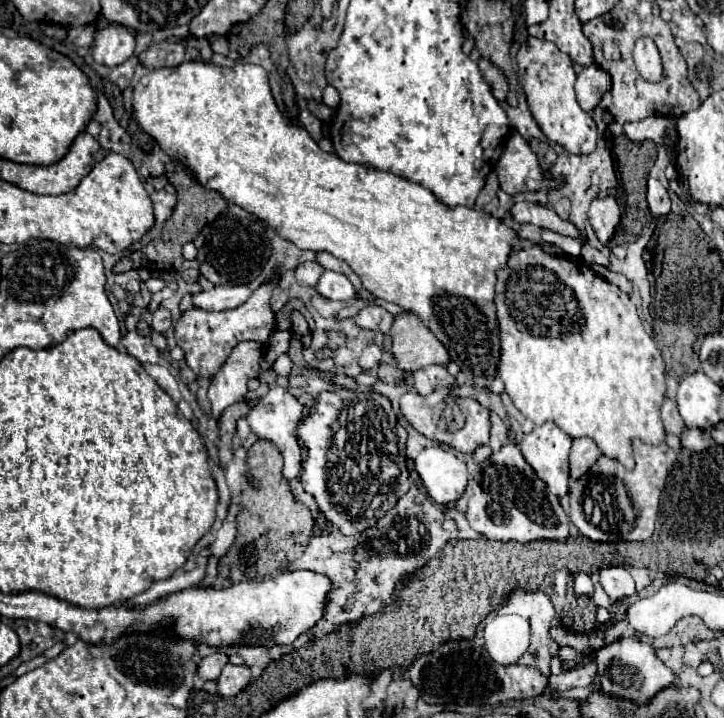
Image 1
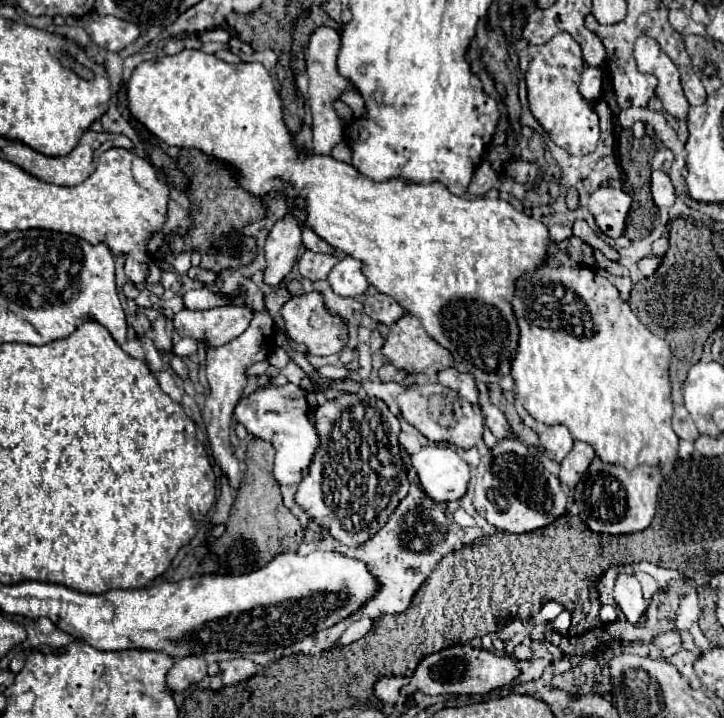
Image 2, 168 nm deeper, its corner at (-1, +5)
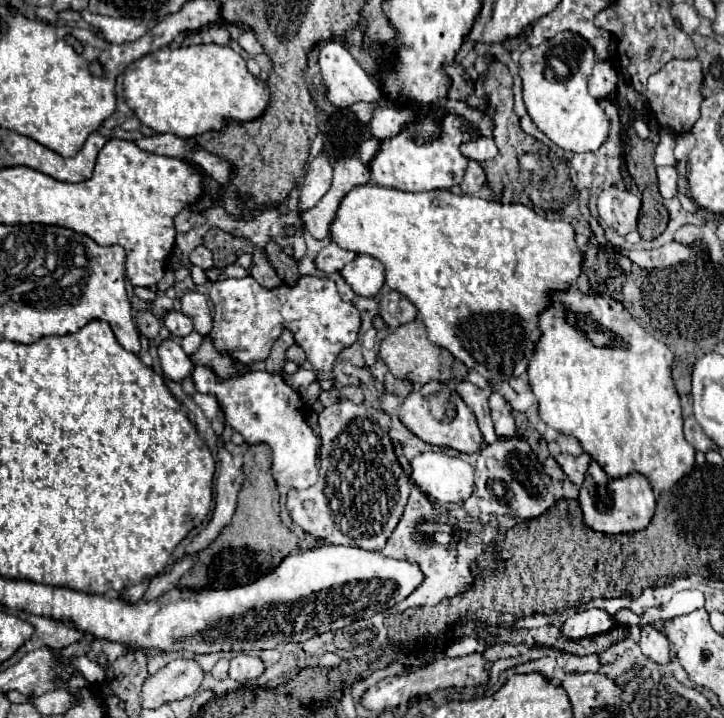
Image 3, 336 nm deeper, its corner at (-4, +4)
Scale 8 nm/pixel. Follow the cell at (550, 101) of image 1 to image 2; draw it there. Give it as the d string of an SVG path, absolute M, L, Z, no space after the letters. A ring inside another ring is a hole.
M558 33L548 43L528 45L518 55L520 71L524 73L528 85L530 111L536 117L536 121L544 127L550 139L568 153L572 155L592 153L600 139L600 127L596 111L584 101L584 97L578 91L580 73L584 69L580 45L568 33Z

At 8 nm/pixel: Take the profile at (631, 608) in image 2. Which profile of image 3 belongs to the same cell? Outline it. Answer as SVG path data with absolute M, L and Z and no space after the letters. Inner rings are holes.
M657 626L641 628L639 646L641 646L641 652L653 662L657 662L657 664L669 664L671 662L669 640L663 636L661 628L657 628Z

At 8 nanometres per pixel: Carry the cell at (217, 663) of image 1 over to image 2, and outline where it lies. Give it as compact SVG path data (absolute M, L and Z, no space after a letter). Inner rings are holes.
M196 655L176 659L174 667L168 673L168 687L176 691L184 691L192 683L200 683L206 675L206 661Z

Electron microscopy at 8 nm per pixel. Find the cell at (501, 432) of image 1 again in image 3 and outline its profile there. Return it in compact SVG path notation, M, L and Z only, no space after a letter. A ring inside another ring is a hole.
M491 392L489 396L489 408L491 408L491 418L495 424L495 434L499 438L509 438L515 436L515 420L511 414L511 406L509 402L499 394L499 392Z

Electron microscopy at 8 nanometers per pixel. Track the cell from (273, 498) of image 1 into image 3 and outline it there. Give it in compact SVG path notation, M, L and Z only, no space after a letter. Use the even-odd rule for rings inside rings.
M253 444L243 456L243 474L245 482L241 484L241 494L237 498L237 510L233 514L233 522L225 526L225 530L217 536L215 542L211 542L205 550L199 554L199 568L195 570L195 576L191 572L183 578L183 584L179 580L179 586L185 588L225 588L225 586L245 586L249 582L255 582L257 576L269 574L269 570L275 570L285 556L295 554L297 548L297 536L283 526L279 520L279 492L277 484L271 476L271 450L265 444Z

